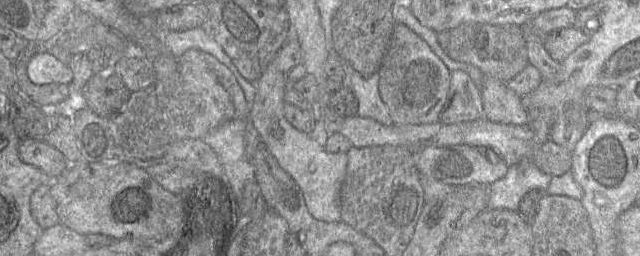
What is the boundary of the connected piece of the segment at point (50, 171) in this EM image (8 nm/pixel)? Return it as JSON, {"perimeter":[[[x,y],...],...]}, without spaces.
{"perimeter":[[[21,141],[18,153],[22,162],[40,169],[48,180],[57,179],[70,166],[61,152],[44,141]]]}

